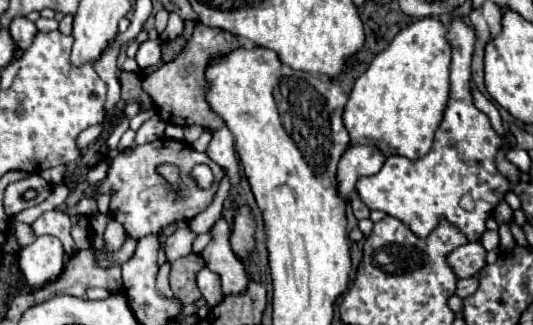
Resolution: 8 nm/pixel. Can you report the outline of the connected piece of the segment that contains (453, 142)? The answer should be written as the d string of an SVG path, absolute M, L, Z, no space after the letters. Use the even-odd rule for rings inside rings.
M457 17L451 21L447 37L453 47L451 93L431 151L415 161L389 155L377 175L359 177L357 195L369 209L379 209L403 221L417 237L427 237L439 225L439 217L445 215L447 221L457 225L469 241L479 241L487 231L487 217L511 189L511 183L495 165L495 155L503 141L493 131L489 117L473 105L471 97L471 55L475 47L475 31ZM463 195L473 197L475 207L471 211L465 211L459 205Z

